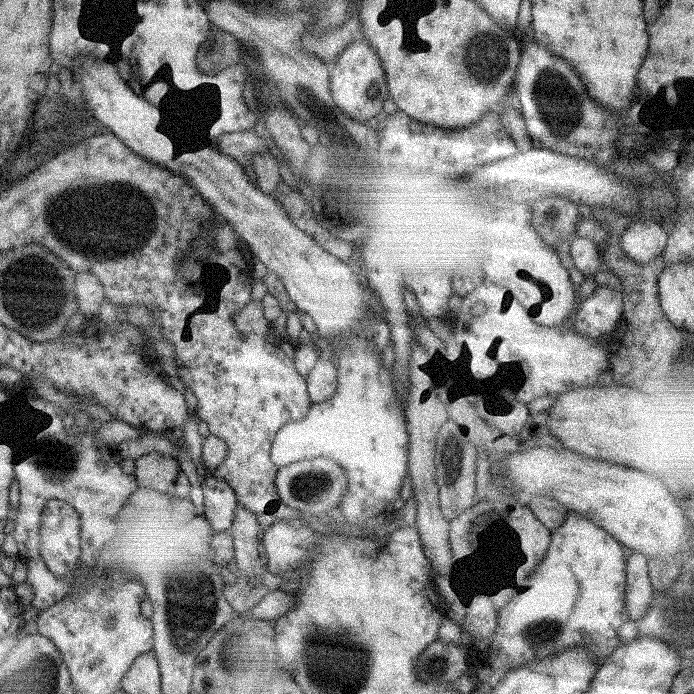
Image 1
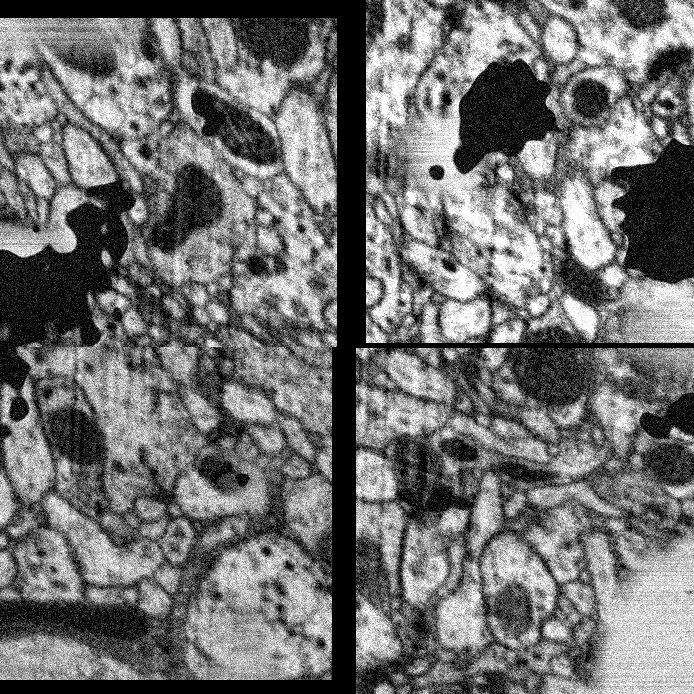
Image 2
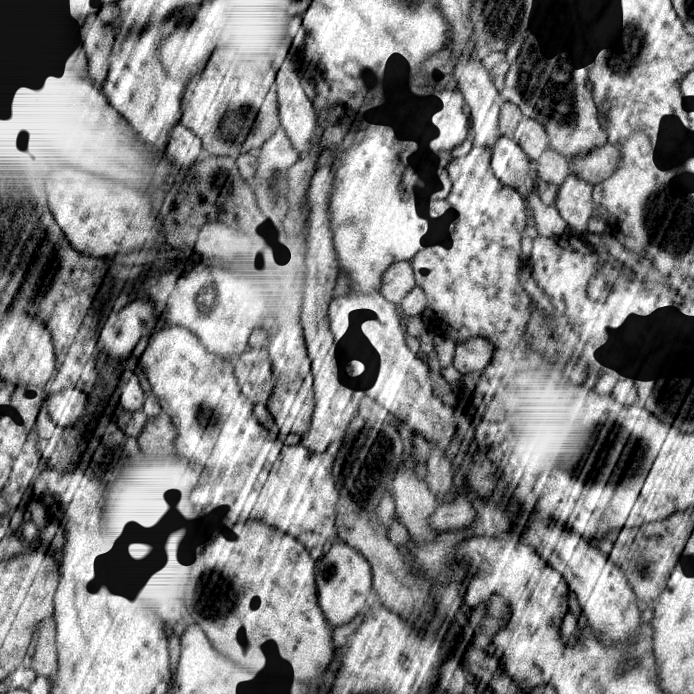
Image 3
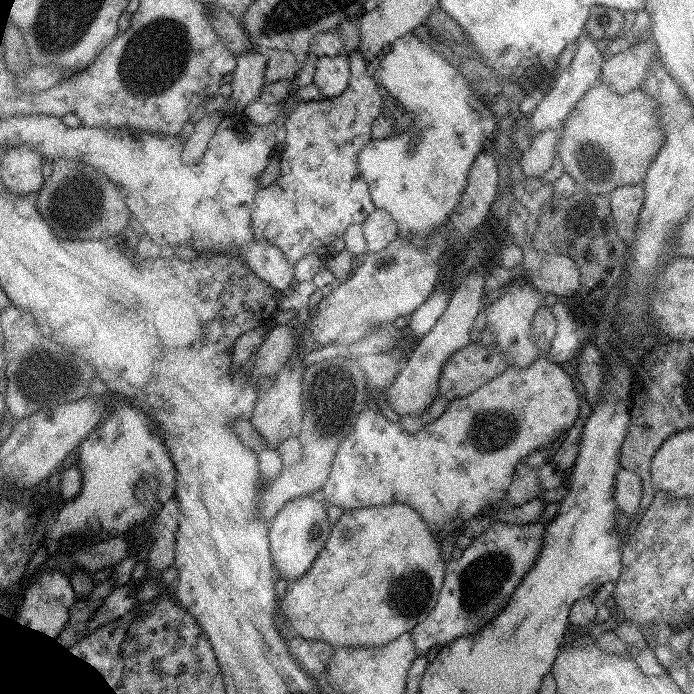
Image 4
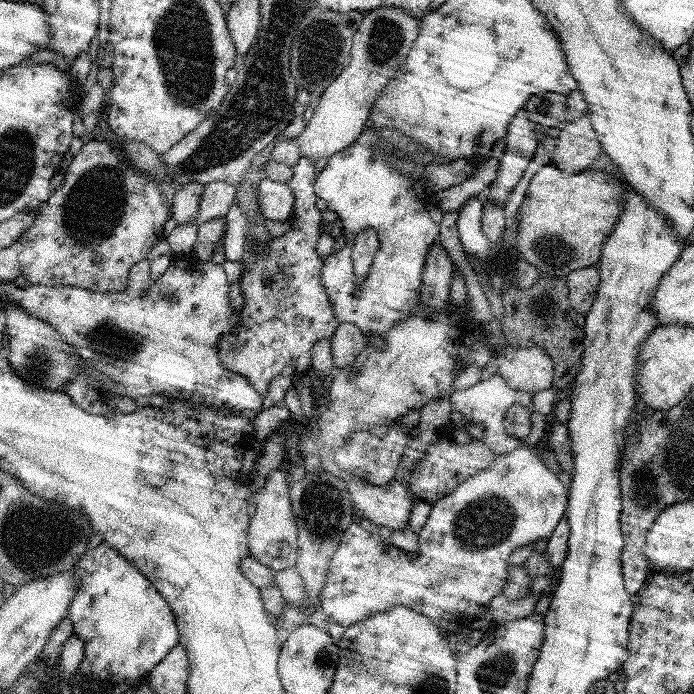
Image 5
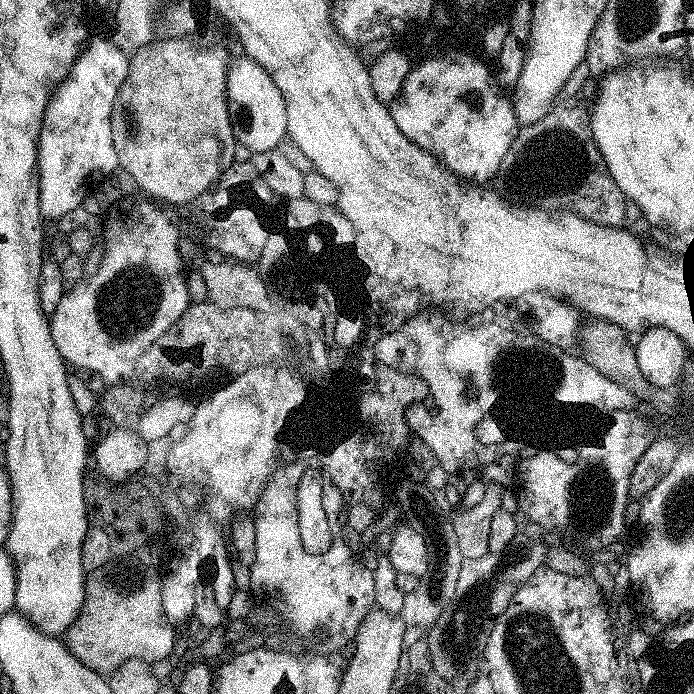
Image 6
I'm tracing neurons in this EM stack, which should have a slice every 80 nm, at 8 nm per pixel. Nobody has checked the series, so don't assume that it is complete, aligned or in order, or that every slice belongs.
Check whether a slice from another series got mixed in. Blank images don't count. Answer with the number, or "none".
2

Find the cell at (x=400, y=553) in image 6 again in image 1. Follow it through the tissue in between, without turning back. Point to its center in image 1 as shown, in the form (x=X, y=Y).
(x=220, y=501)

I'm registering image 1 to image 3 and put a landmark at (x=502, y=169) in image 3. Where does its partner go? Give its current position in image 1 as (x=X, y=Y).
(x=225, y=500)

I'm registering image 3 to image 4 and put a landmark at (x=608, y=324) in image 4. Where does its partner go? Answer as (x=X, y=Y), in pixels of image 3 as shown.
(x=150, y=266)

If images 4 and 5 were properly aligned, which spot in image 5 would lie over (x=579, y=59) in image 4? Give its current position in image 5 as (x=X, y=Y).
(x=516, y=147)

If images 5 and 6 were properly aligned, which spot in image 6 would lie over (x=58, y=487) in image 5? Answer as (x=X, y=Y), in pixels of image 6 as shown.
(x=545, y=217)

